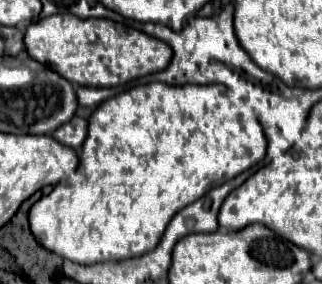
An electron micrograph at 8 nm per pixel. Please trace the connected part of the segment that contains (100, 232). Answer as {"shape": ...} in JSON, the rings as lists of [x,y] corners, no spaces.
{"shape":[[[167,83],[139,85],[139,87],[133,87],[133,89],[117,95],[117,97],[107,99],[105,103],[101,103],[93,111],[93,115],[89,119],[89,137],[85,139],[85,145],[83,145],[79,169],[69,179],[65,179],[59,185],[55,185],[49,195],[41,197],[31,207],[31,211],[29,211],[31,231],[33,231],[35,239],[45,249],[61,255],[63,259],[77,261],[77,263],[83,263],[83,265],[139,257],[141,253],[149,253],[149,249],[157,247],[157,243],[161,241],[161,235],[165,233],[169,221],[173,219],[173,215],[177,211],[181,211],[187,205],[191,205],[193,201],[197,201],[207,191],[215,189],[217,185],[223,185],[225,181],[229,181],[229,179],[241,175],[243,171],[247,171],[249,167],[257,165],[265,155],[267,155],[267,137],[265,137],[263,127],[261,127],[261,123],[257,119],[257,113],[253,111],[253,107],[247,105],[245,99],[237,97],[229,87],[225,87],[225,85],[175,85],[173,87],[173,85],[167,85]]]}

